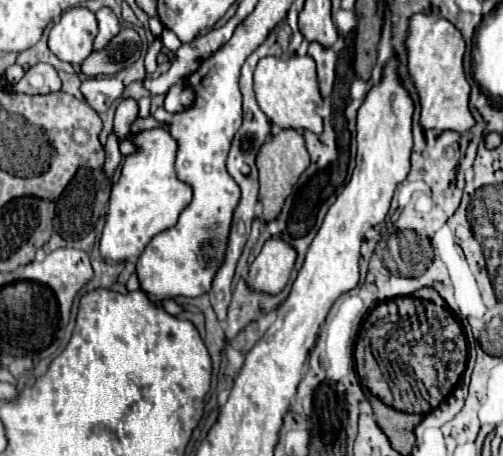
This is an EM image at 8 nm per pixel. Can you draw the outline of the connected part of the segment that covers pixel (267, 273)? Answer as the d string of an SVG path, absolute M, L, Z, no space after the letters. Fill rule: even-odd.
M269 238L249 268L247 282L261 292L277 294L287 284L297 260L297 250L283 238Z

